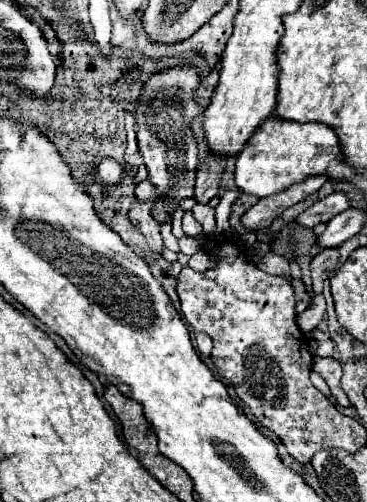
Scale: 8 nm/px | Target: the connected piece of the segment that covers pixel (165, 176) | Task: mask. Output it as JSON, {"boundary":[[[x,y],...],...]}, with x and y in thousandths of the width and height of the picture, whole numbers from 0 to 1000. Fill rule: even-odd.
{"boundary":[[[471,135],[444,147],[411,151],[373,203],[373,283],[390,311],[390,327],[406,343],[406,359],[422,375],[428,398],[471,398],[488,406],[504,394],[526,394],[531,343],[537,343],[537,283],[515,255],[520,239],[542,227],[542,211],[526,191],[548,167],[548,151],[531,135]]]}

